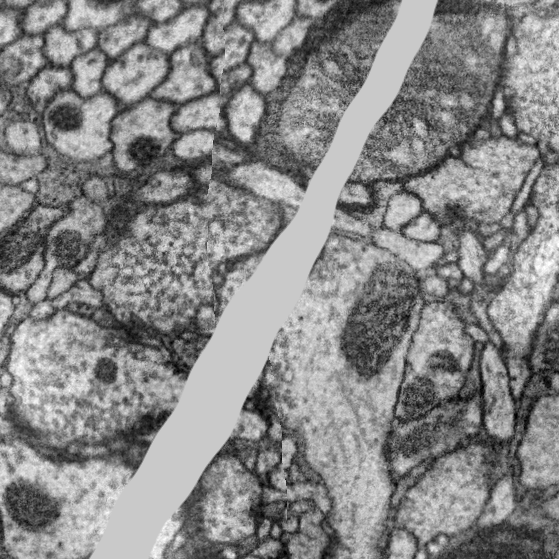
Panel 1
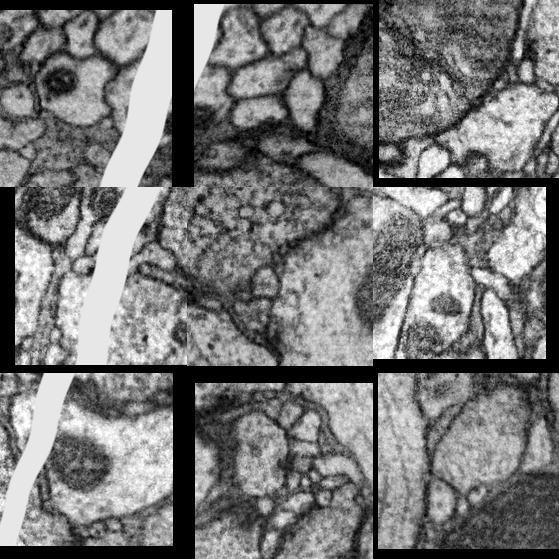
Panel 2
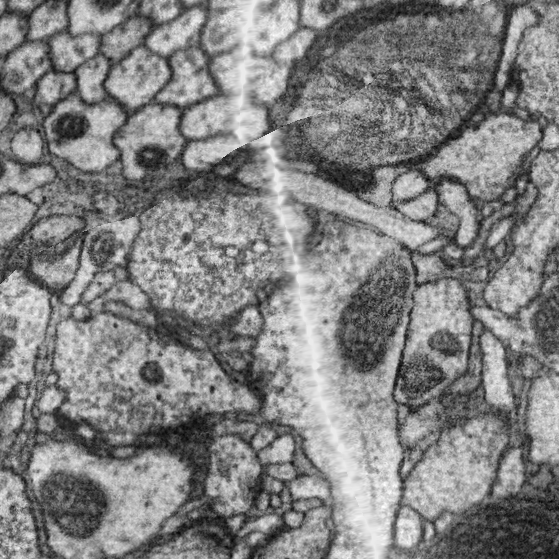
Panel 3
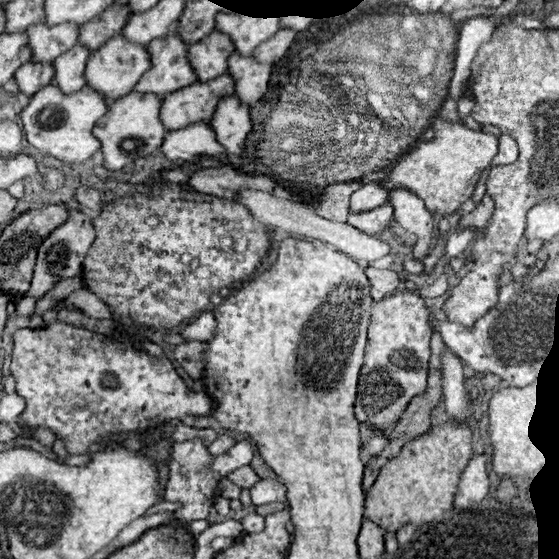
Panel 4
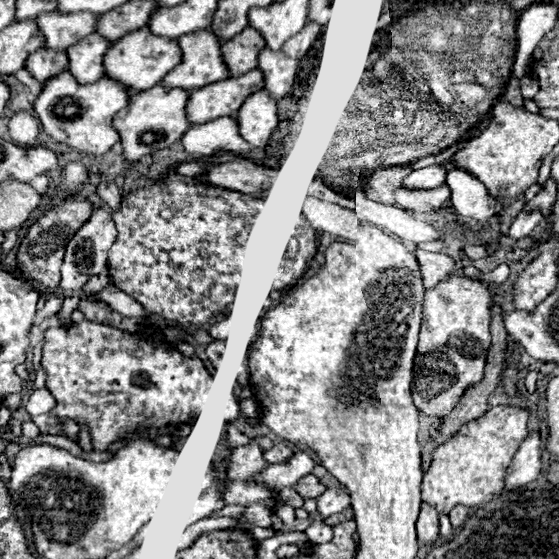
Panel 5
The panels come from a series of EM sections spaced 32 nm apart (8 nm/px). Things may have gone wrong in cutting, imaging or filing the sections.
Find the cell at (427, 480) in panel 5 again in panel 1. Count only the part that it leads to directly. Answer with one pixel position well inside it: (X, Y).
(451, 498)

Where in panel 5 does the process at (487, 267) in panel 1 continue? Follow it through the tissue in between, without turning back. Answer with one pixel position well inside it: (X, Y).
(524, 224)

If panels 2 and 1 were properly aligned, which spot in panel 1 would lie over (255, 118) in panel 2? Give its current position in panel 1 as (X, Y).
(198, 149)

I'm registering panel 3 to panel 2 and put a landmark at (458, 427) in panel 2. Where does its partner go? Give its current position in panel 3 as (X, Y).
(432, 459)

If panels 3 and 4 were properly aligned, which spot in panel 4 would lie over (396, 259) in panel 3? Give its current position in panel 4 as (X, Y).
(354, 275)

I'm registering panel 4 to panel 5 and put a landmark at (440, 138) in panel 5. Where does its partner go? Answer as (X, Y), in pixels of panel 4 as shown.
(381, 153)

